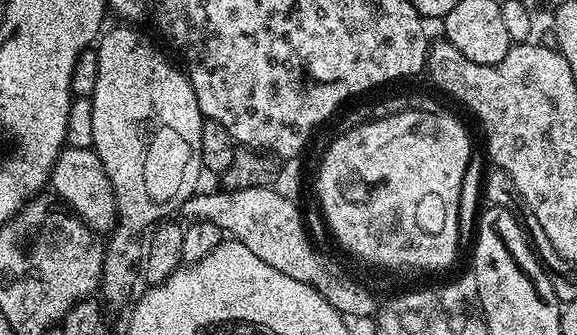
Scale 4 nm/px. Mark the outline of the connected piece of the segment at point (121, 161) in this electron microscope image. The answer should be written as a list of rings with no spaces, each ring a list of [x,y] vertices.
[[[115,24],[111,31],[108,29],[106,33],[98,39],[97,49],[95,50],[97,58],[97,80],[96,87],[90,96],[92,110],[92,147],[95,155],[101,160],[101,164],[105,168],[105,172],[111,181],[111,187],[115,193],[115,209],[117,211],[117,221],[114,230],[110,231],[109,237],[105,242],[103,252],[103,275],[99,281],[98,293],[103,294],[102,301],[108,302],[111,306],[128,305],[127,297],[131,294],[131,289],[135,286],[135,278],[137,282],[137,271],[141,266],[141,242],[139,246],[139,233],[150,231],[156,224],[170,219],[174,212],[182,211],[183,206],[191,199],[193,191],[196,189],[195,181],[198,180],[199,174],[204,173],[203,161],[201,160],[201,132],[203,131],[204,117],[201,108],[197,104],[197,96],[193,92],[193,84],[187,79],[186,73],[178,65],[175,66],[171,62],[167,62],[167,58],[142,34],[142,29],[136,28],[131,24]]]

